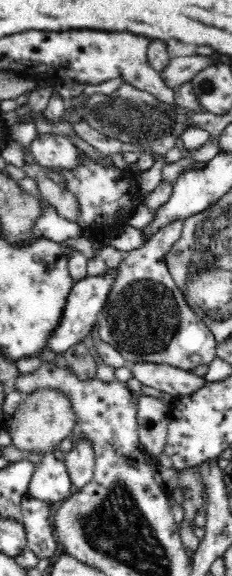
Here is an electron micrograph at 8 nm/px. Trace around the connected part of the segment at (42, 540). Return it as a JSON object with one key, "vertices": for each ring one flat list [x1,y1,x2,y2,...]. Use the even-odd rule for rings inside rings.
{"vertices":[[21,495,20,507,26,532,26,547,37,555,37,560,51,560,55,556,55,539,50,529,49,504]]}

